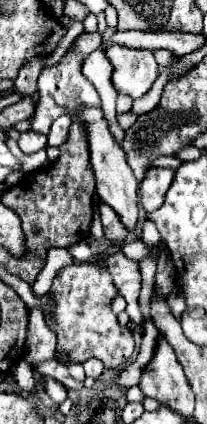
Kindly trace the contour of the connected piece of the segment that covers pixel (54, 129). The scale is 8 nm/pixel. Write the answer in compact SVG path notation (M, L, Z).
M63 115L55 120L50 127L50 133L48 133L48 145L54 145L58 147L60 143L66 141L66 135L68 135L68 127L72 124L72 119L69 115Z

